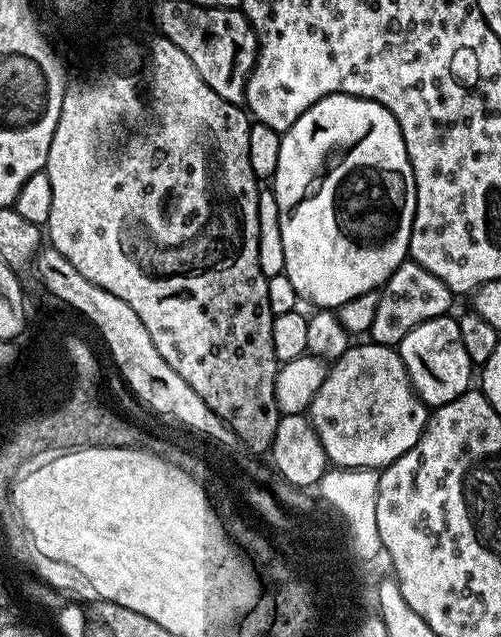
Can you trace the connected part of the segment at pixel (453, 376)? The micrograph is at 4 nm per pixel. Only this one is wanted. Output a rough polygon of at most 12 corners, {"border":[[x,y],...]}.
{"border":[[455,315],[430,318],[398,351],[429,409],[473,387]]}

